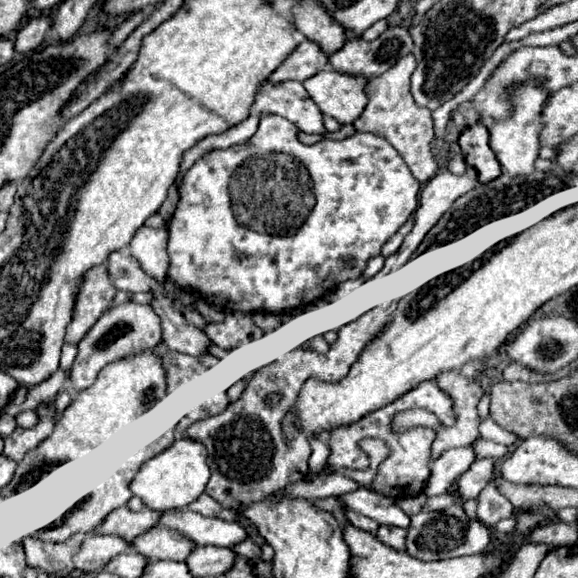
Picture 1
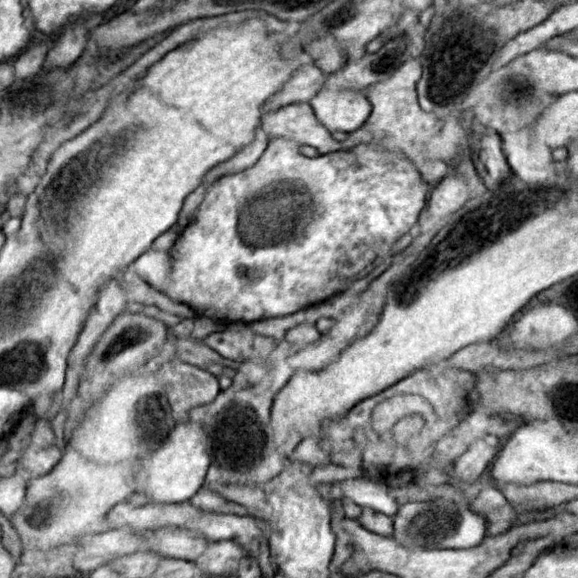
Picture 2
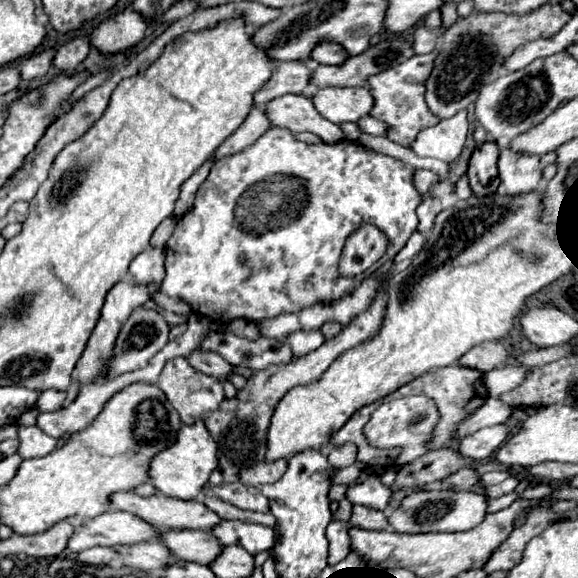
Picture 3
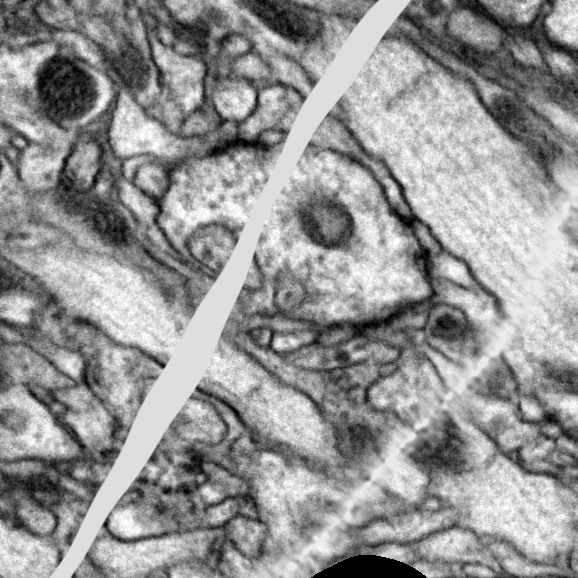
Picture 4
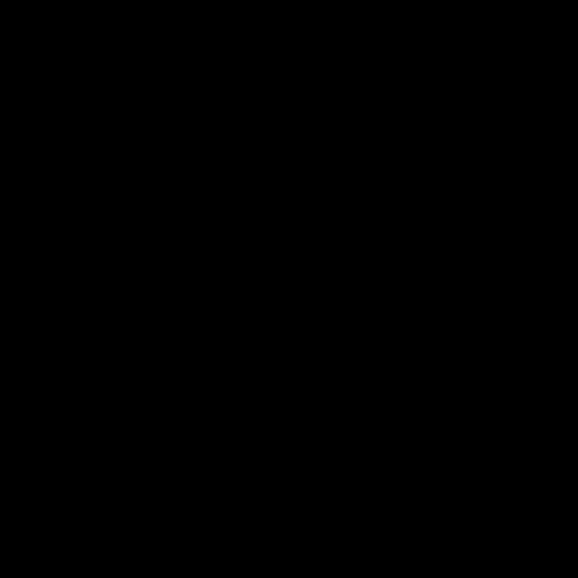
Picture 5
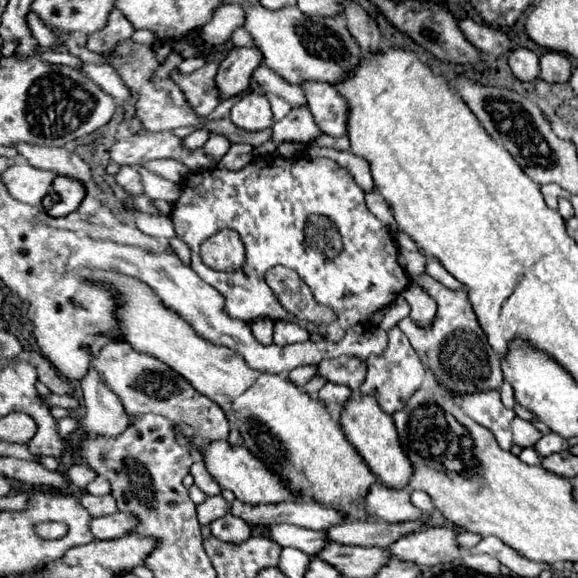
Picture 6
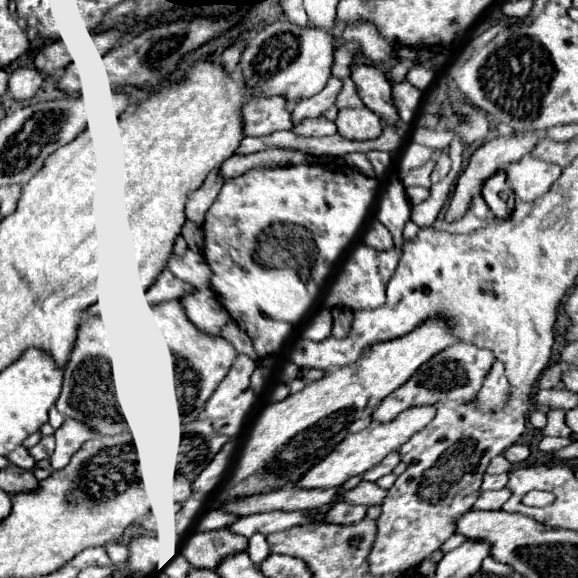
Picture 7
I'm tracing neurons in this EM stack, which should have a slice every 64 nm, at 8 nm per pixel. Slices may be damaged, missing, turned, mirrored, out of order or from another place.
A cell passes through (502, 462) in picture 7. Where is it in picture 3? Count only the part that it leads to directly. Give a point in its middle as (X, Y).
(465, 479)

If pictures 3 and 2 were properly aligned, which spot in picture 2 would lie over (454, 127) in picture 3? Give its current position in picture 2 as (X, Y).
(452, 128)

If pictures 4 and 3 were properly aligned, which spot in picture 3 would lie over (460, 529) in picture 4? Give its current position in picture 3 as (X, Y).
(118, 513)

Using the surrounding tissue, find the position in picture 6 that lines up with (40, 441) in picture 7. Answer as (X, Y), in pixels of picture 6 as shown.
(524, 422)

